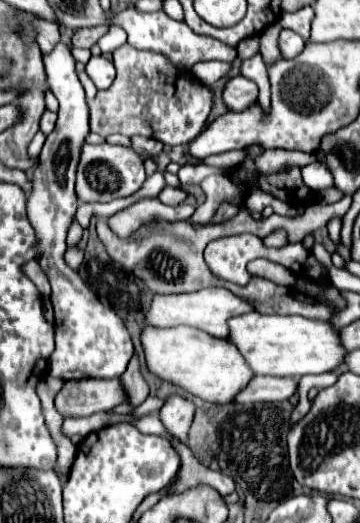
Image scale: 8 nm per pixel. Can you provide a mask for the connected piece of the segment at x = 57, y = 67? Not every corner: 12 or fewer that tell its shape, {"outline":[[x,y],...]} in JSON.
{"outline":[[70,46],[44,54],[60,102],[28,194],[52,284],[62,380],[122,376],[134,344],[66,266],[90,132]]}

